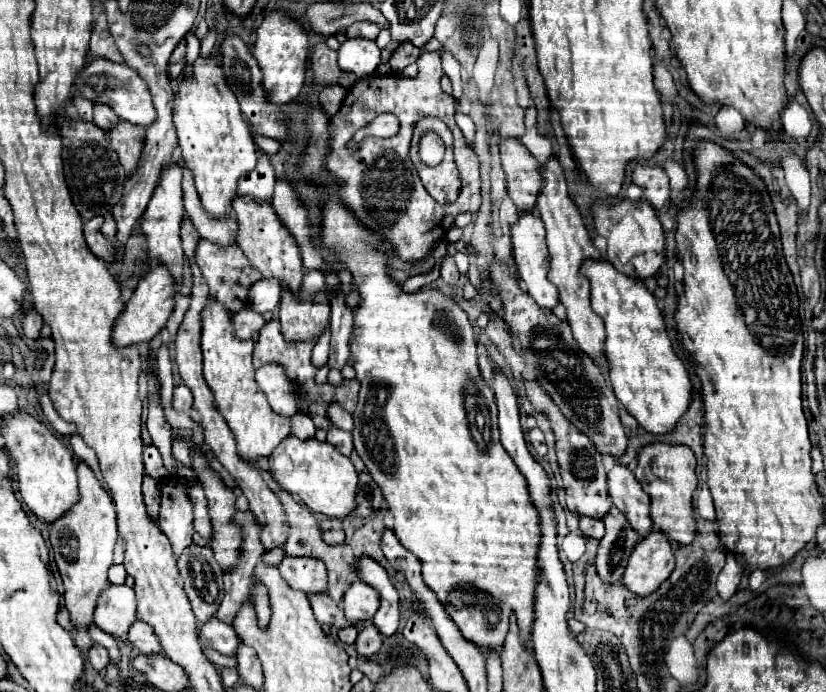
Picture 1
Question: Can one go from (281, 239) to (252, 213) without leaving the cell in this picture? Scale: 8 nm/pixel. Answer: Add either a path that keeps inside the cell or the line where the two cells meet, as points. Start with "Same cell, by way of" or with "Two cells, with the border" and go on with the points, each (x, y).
Same cell, by way of (258, 237)

